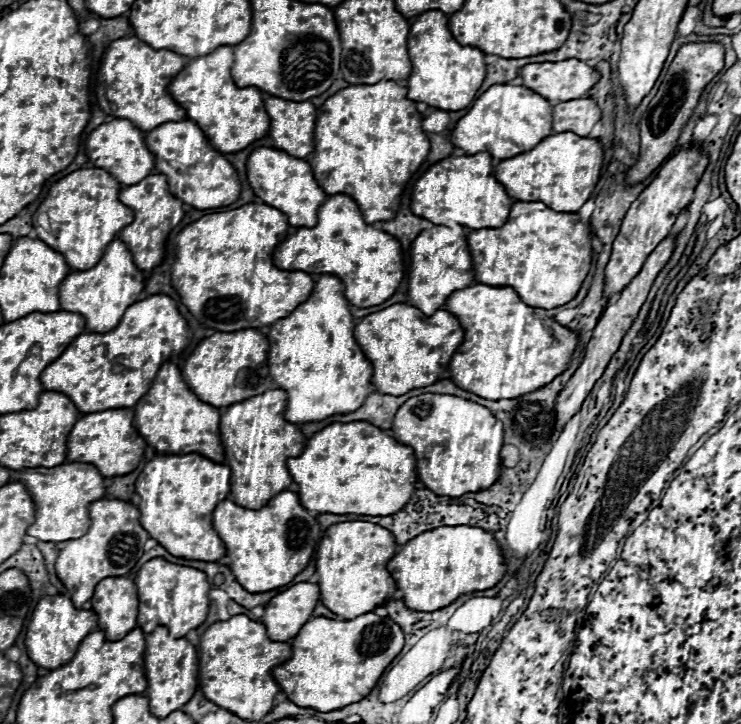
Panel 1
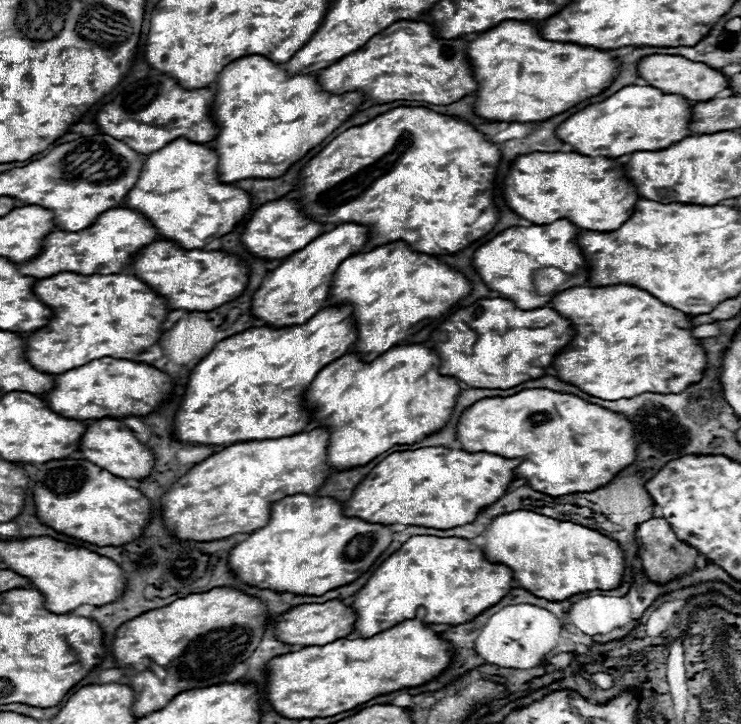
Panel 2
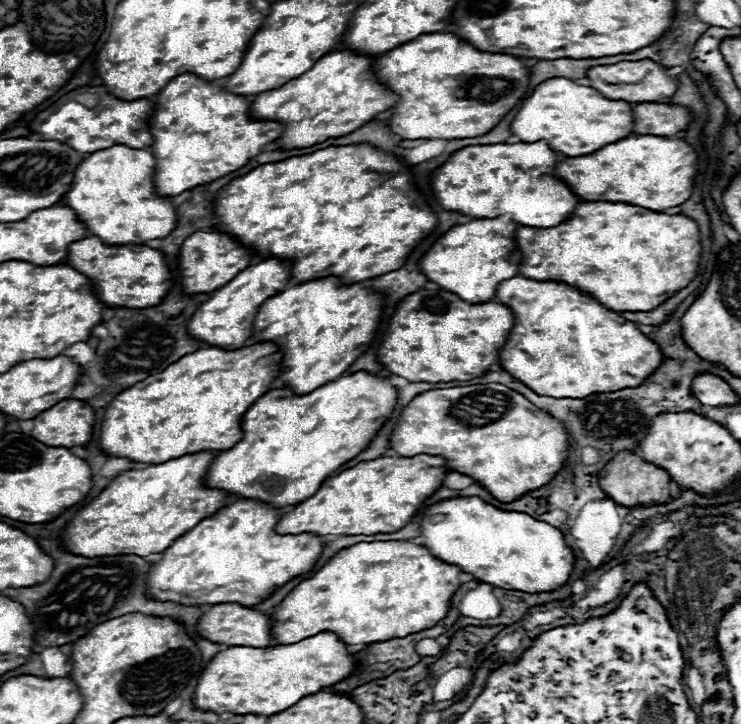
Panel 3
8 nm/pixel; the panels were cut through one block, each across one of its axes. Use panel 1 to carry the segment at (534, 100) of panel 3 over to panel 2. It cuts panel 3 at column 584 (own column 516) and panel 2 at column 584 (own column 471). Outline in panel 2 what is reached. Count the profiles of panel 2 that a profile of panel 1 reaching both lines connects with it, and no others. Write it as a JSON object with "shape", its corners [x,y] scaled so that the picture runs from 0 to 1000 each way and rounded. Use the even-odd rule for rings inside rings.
{"shape":[[[845,119],[821,138],[769,160],[753,174],[753,191],[772,199],[788,215],[834,218],[861,207],[899,207],[901,202],[931,188],[934,146],[915,130],[896,130],[880,119]]]}

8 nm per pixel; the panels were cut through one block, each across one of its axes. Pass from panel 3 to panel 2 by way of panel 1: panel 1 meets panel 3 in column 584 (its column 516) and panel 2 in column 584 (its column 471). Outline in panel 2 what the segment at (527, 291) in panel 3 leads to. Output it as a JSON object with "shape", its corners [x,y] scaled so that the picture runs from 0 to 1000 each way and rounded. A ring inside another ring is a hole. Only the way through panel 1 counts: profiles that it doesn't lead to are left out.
{"shape":[[[861,395],[767,398],[742,417],[742,425],[769,439],[777,453],[769,478],[764,478],[745,503],[750,522],[780,533],[796,547],[837,552],[869,541],[918,544],[931,530],[947,525],[953,486],[942,467],[934,464],[934,436],[907,423],[896,423],[888,412]]]}

